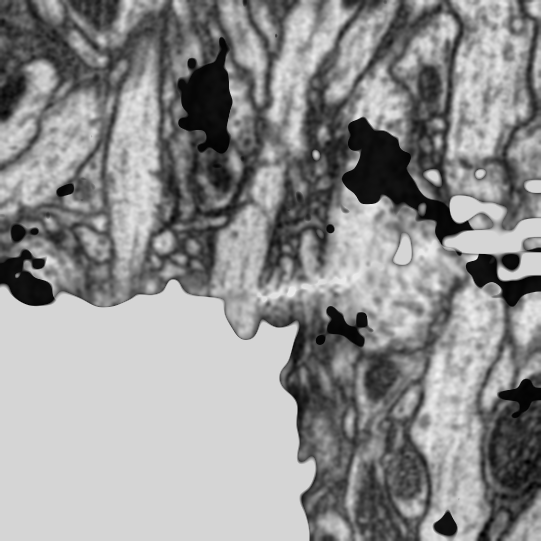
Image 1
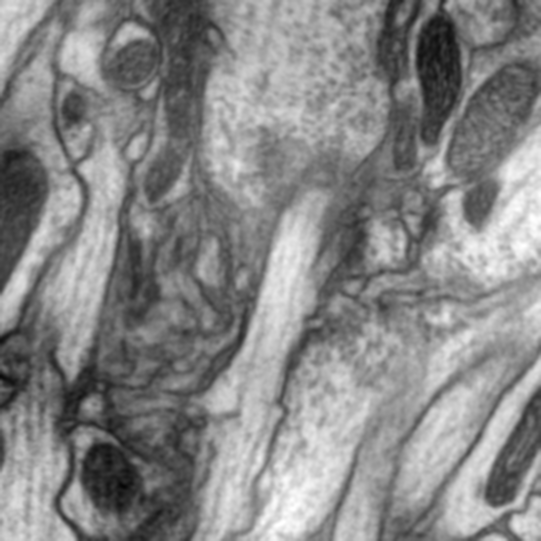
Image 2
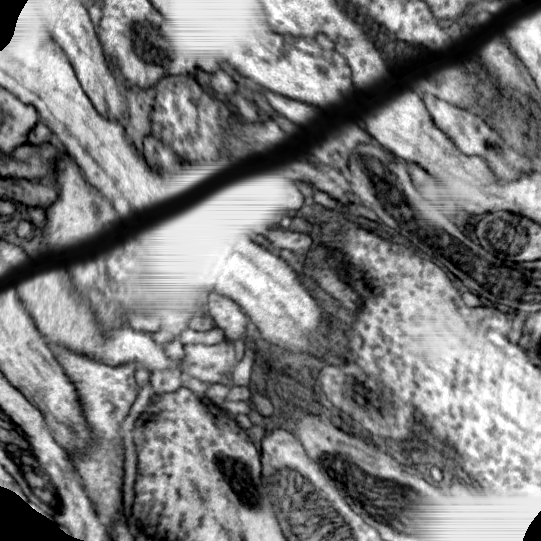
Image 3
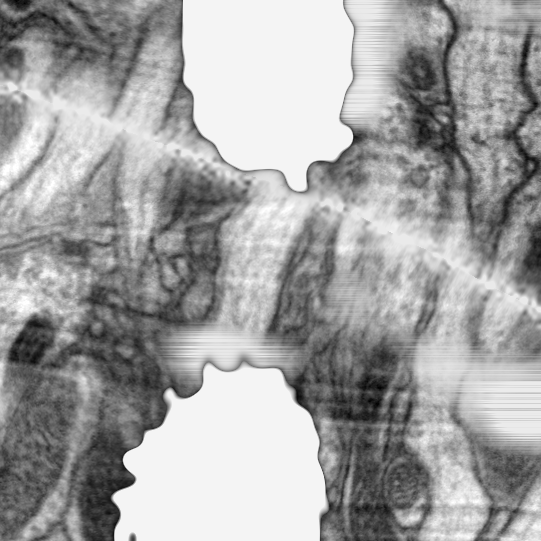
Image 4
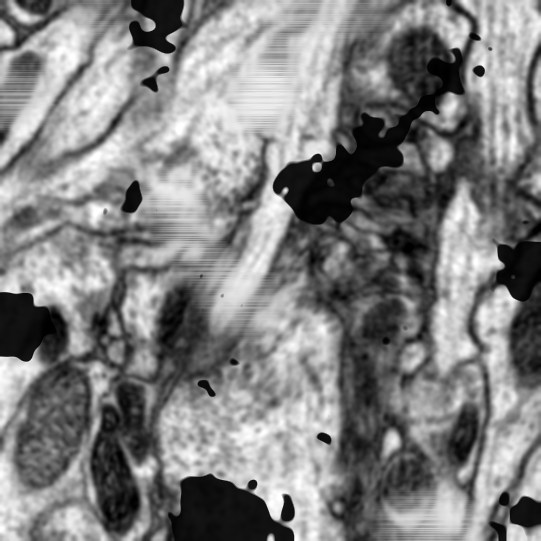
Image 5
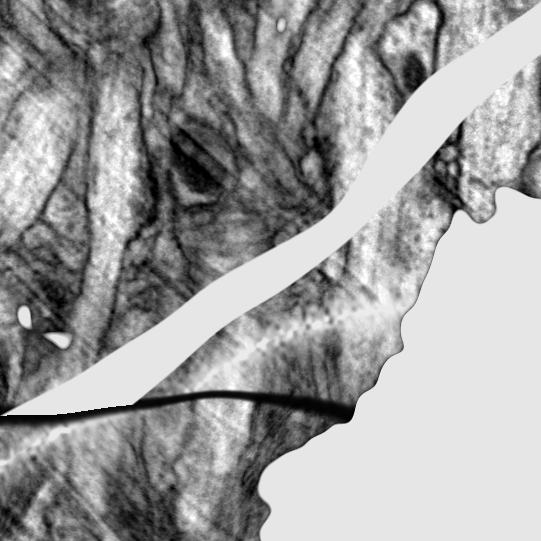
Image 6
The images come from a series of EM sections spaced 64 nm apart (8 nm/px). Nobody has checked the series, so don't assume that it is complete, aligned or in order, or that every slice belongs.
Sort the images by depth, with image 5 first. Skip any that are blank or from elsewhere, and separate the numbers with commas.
5, 2, 3, 4, 1, 6

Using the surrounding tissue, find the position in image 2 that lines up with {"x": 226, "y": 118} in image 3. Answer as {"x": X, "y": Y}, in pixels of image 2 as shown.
{"x": 121, "y": 396}

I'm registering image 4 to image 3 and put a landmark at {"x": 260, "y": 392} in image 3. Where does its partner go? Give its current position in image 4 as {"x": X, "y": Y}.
{"x": 139, "y": 344}

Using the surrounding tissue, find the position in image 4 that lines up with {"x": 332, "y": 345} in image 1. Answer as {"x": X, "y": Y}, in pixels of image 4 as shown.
{"x": 335, "y": 356}

